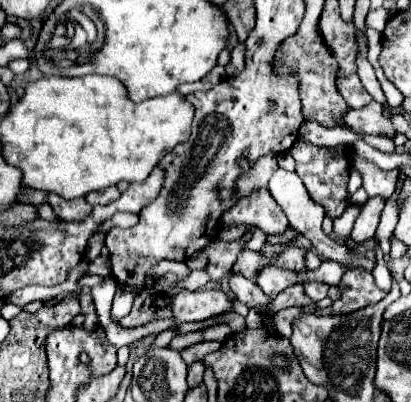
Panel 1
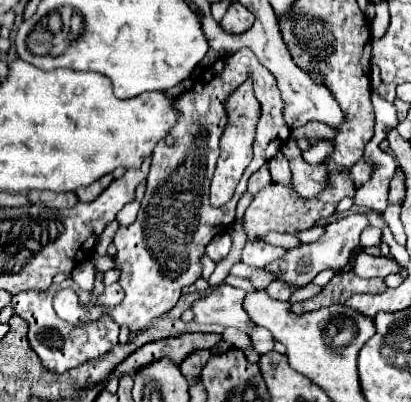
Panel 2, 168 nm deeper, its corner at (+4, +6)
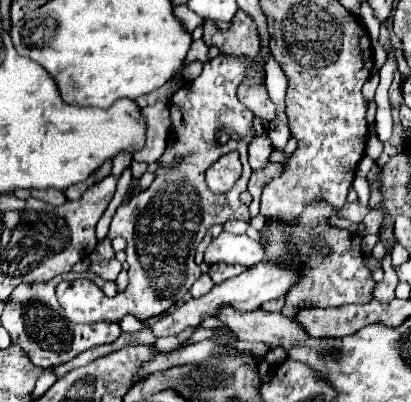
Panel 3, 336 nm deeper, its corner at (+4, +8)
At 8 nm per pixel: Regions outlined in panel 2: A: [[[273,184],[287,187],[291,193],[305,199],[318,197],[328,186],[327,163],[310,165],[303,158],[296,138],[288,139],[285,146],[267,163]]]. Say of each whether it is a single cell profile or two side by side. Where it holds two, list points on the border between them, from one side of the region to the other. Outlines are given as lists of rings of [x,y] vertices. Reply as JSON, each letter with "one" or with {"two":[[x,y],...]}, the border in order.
{"A":{"two":[[279,152],[287,160],[292,183],[297,193]]}}

